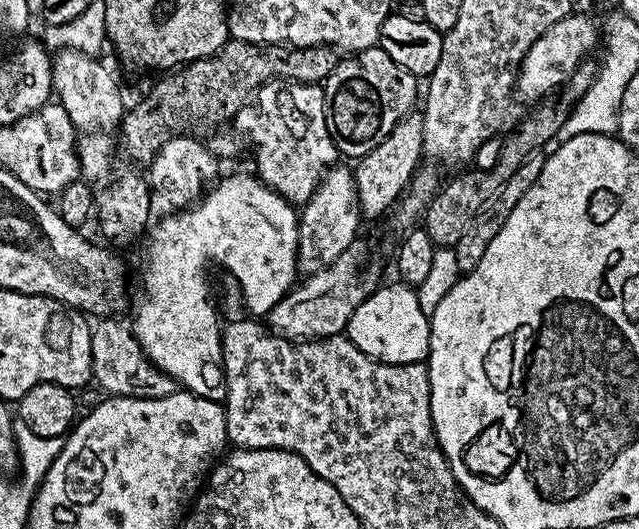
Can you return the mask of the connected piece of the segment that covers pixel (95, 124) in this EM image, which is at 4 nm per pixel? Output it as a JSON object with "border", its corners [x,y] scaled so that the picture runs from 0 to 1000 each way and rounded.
{"border":[[[114,93],[94,95],[80,108],[81,170],[86,187],[103,208],[110,231],[127,251],[175,246],[189,233],[197,210],[188,159],[175,146],[175,136],[149,106],[119,98]]]}

